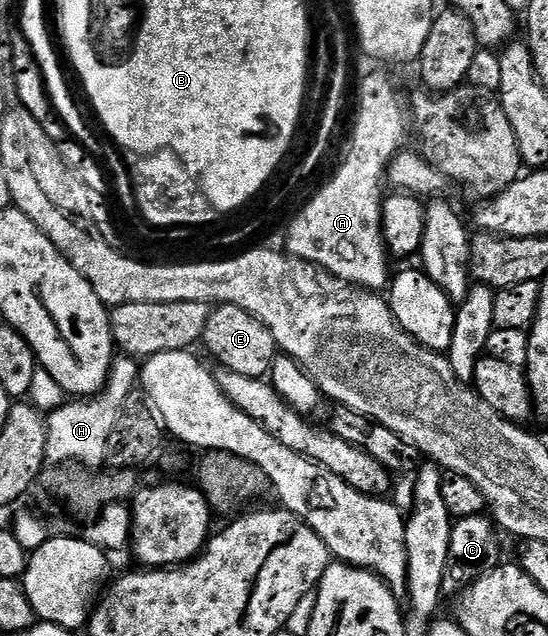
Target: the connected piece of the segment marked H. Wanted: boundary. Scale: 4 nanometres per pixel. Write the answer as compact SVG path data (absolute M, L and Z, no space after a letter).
M118 353L113 356L111 373L103 391L97 396L86 399L66 401L58 409L47 414L46 459L51 466L62 463L82 463L93 471L101 470L105 466L106 445L109 434L113 432L114 425L123 410L126 397L137 390L141 373L139 362L130 355Z

